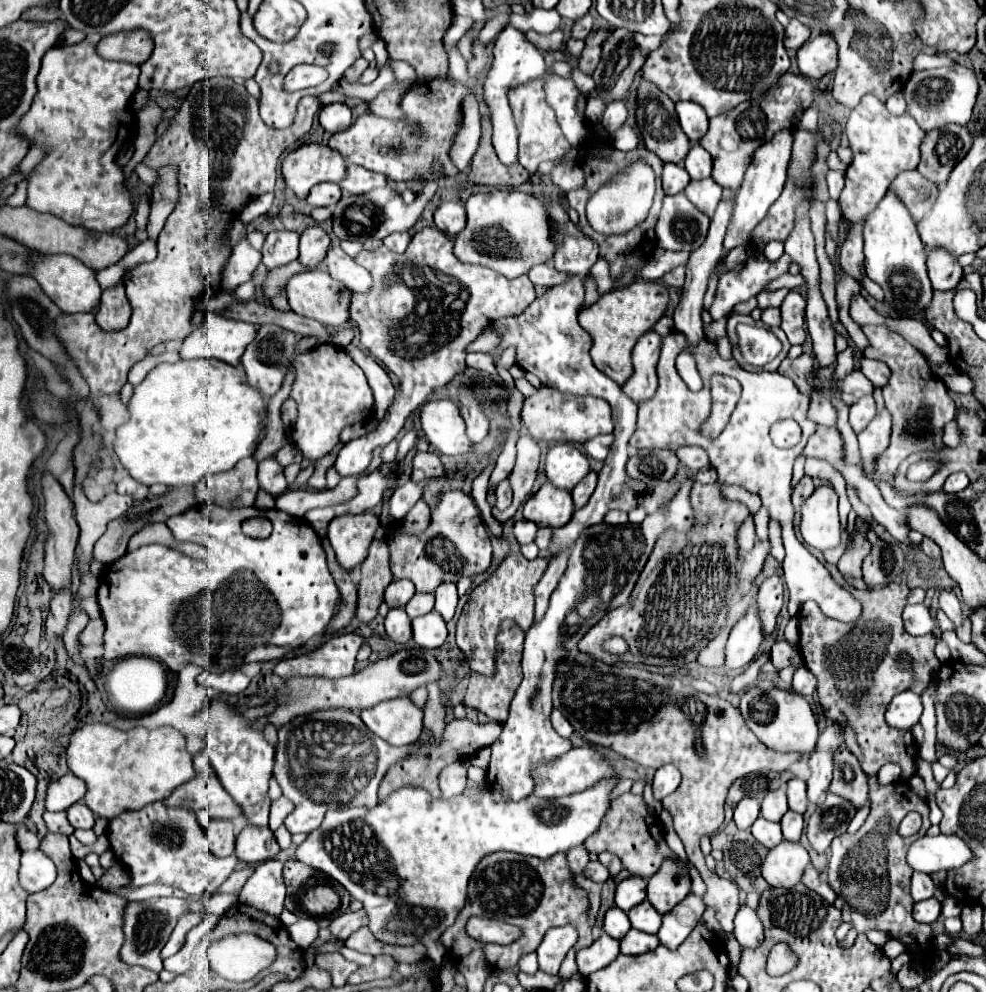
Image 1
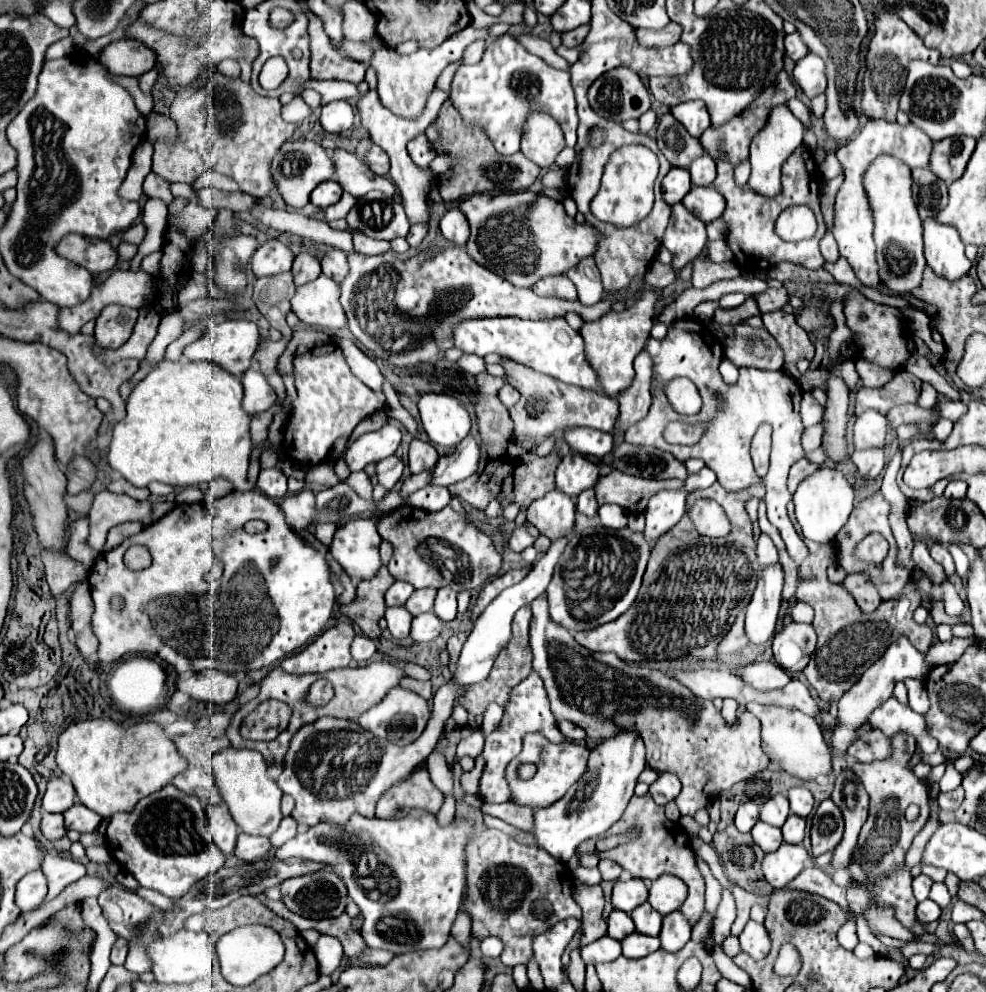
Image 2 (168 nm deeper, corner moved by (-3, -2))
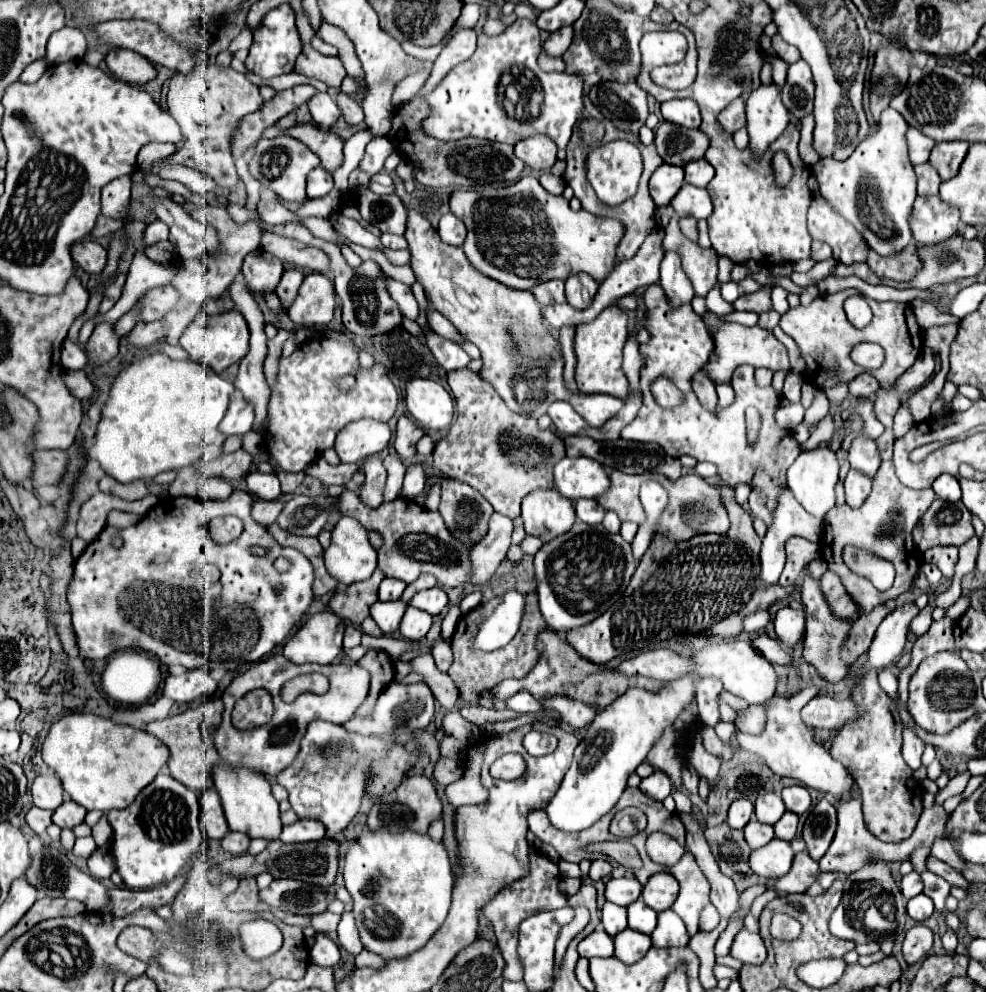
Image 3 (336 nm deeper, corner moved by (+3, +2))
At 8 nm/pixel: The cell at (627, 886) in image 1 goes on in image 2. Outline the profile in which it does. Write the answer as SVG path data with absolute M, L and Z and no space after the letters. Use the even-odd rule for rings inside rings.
M630 879L630 881L616 881L612 891L612 905L614 909L620 909L624 913L632 913L638 905L642 905L648 899L648 887L642 879Z

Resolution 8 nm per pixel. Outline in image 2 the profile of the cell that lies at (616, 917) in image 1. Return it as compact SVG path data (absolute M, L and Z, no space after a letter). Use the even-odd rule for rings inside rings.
M614 909L610 913L610 917L608 917L608 935L612 939L622 941L626 935L630 935L634 931L636 931L636 927L634 927L634 921L632 921L632 917L628 913L618 911L618 909Z

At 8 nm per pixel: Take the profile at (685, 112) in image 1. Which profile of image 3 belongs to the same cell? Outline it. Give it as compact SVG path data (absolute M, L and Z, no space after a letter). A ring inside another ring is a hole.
M672 99L662 103L662 117L688 129L700 127L700 109L694 99Z

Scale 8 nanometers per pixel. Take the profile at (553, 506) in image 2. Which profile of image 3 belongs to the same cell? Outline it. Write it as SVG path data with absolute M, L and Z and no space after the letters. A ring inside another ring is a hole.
M556 489L532 491L522 499L522 521L528 535L548 543L556 539L556 535L570 531L576 521L574 503Z

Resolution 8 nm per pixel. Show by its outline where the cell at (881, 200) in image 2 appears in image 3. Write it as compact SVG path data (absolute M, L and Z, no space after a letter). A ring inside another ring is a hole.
M888 107L882 113L878 131L864 139L846 161L824 157L812 167L822 197L862 233L868 247L878 255L898 255L912 241L908 215L916 199L916 175L906 151L906 129L904 117Z

